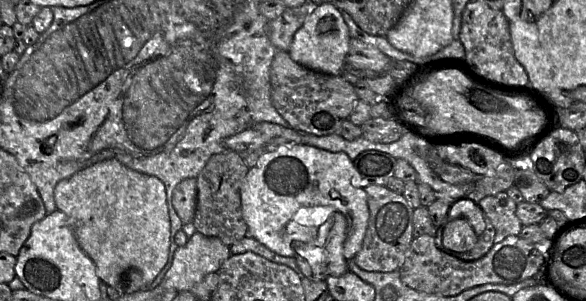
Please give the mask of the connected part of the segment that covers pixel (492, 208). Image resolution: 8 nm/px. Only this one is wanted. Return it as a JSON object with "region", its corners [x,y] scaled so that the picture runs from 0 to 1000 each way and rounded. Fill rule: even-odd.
{"region":[[[863,638],[829,651],[816,678],[845,761],[843,811],[857,804],[865,784],[887,777],[892,751],[881,714],[882,681]]]}

